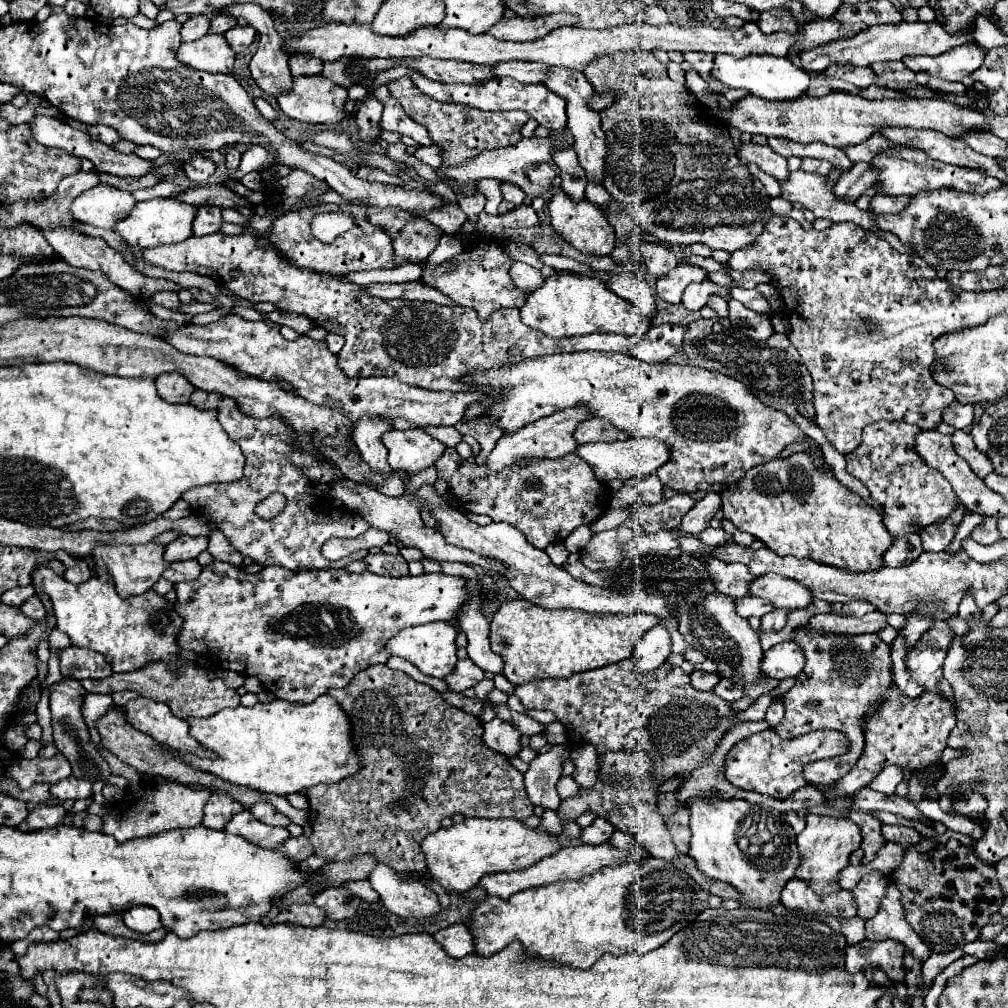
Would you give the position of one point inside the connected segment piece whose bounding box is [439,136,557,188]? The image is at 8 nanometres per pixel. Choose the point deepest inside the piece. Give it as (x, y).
(508, 164)

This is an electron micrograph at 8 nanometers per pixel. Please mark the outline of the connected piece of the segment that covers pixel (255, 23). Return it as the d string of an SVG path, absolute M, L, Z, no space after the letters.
M229 4L223 8L229 16L233 18L245 18L249 20L249 24L259 32L259 48L253 56L253 60L249 62L249 70L251 70L251 76L255 78L255 82L267 92L267 94L275 94L279 92L279 88L287 88L287 80L291 80L291 72L289 72L289 52L283 48L285 42L283 38L277 34L275 26L273 26L273 18L267 10L263 10L259 4Z

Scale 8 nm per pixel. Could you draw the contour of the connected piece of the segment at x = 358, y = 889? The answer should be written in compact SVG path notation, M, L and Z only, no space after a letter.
M359 880L359 882L347 882L345 890L349 890L353 896L359 896L361 900L367 902L379 902L379 894L371 888L369 880Z

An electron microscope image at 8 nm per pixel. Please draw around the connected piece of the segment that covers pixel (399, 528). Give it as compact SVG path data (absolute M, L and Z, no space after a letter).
M345 480L345 482L341 482L341 484L335 484L329 496L331 496L331 500L335 500L335 506L339 506L339 508L349 508L349 510L357 510L371 526L389 532L389 534L395 536L399 542L403 542L405 546L411 546L411 548L421 550L423 556L429 556L429 558L435 558L435 560L451 560L451 562L475 564L475 566L485 568L487 572L497 572L497 574L505 574L505 570L507 570L507 566L505 566L503 562L493 560L493 558L479 556L477 552L467 550L467 548L459 548L459 546L447 544L445 538L443 538L437 530L425 528L423 520L419 518L419 508L415 508L415 504L411 504L411 502L407 500L407 496L387 498L385 494L379 494L379 492L375 492L375 490L371 490L371 488L363 486L363 484L357 484L357 482L353 482L353 480Z

